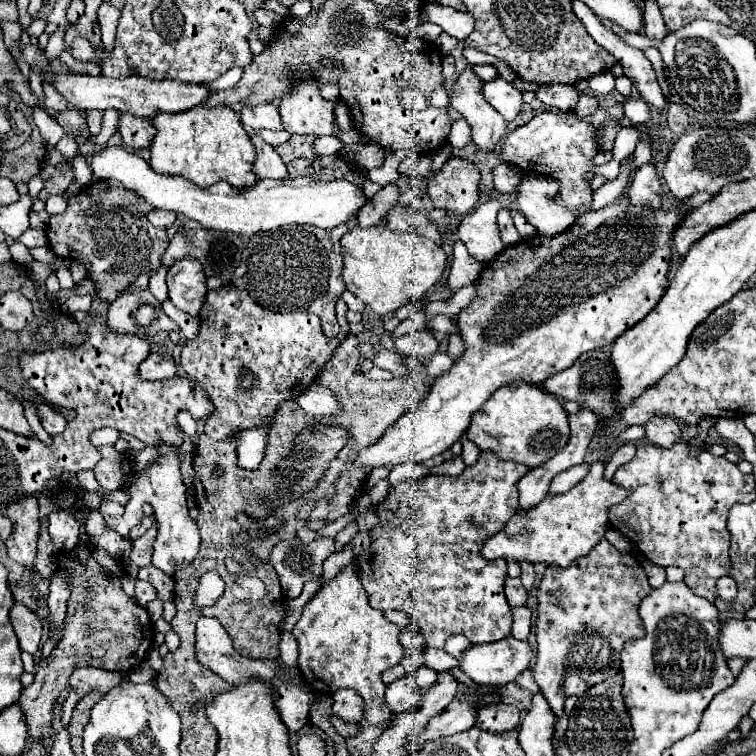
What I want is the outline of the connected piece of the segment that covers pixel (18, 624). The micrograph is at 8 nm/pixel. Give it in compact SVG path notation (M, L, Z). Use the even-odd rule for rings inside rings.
M16 602L12 612L10 612L10 618L12 618L12 626L14 626L14 632L18 636L18 642L20 642L20 648L32 656L36 656L36 652L40 650L40 640L42 640L42 622L38 620L38 616L34 612L30 612L24 604Z

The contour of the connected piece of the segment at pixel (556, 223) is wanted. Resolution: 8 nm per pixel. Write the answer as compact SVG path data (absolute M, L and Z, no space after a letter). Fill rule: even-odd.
M528 176L516 194L518 210L524 212L526 220L548 238L566 232L574 222L576 214L562 204L552 200L552 192L558 192L558 182L548 176Z

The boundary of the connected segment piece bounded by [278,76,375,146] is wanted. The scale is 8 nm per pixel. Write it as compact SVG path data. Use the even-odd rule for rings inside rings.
M308 76L304 80L298 80L292 90L288 94L282 96L282 102L278 106L278 112L282 116L282 124L284 124L284 130L290 132L290 134L314 134L314 136L338 136L346 145L355 146L358 143L370 143L374 144L369 137L360 134L356 129L351 129L347 132L342 132L336 124L336 114L334 114L334 108L338 106L338 100L336 102L330 102L330 100L324 100L320 96L320 90L318 90L318 82Z

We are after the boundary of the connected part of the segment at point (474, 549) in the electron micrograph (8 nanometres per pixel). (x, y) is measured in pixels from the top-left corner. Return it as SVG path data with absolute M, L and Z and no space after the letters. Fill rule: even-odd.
M480 452L478 462L474 466L468 466L460 476L436 476L436 474L428 474L420 480L404 480L402 484L398 484L396 488L390 488L386 498L376 506L376 514L378 514L378 526L374 526L368 534L372 538L370 546L366 550L362 550L356 556L356 570L358 570L358 578L364 586L364 590L368 592L368 600L370 606L376 610L402 610L406 612L406 616L410 618L410 630L424 634L426 646L428 648L444 648L444 642L454 636L454 634L464 634L472 644L488 644L488 642L496 642L500 638L506 638L510 634L510 626L512 626L512 612L510 606L506 602L504 596L504 580L506 580L506 570L508 570L508 562L504 558L500 560L486 560L482 558L480 550L484 546L484 542L488 538L492 538L494 534L498 534L506 522L512 518L512 514L518 508L518 482L522 476L526 476L530 472L528 466L520 466L516 462L508 462L498 458L492 452Z

